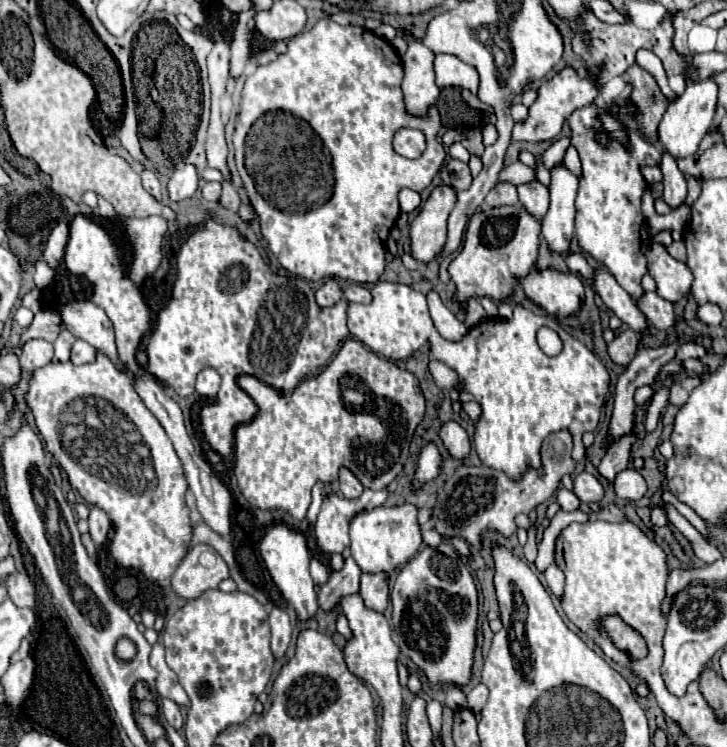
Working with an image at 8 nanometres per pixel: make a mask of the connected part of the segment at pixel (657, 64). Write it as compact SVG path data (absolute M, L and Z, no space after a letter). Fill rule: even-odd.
M640 50L640 52L636 54L636 64L638 64L642 70L646 70L646 72L658 82L658 86L660 86L662 94L668 98L668 102L674 102L674 100L678 98L678 94L676 94L676 92L670 88L670 84L668 84L666 72L658 56L654 56L650 50Z

